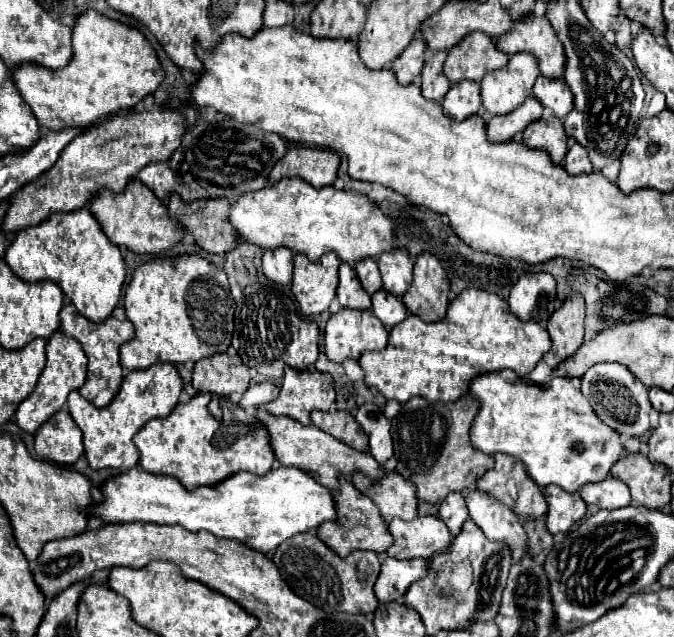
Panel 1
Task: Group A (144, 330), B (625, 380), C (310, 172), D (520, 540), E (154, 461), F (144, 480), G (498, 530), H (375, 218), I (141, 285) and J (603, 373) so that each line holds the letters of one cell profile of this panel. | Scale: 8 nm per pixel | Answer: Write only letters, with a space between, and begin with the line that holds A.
A I
B J
C
D G
E
F
H

